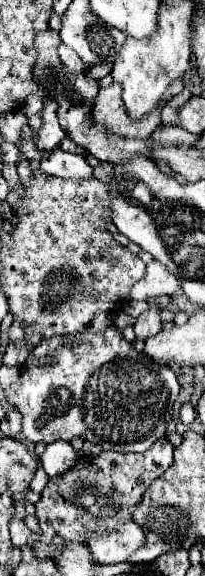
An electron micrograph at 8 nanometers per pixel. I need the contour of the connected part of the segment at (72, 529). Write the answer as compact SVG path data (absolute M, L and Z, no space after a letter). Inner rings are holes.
M167 437L155 441L145 453L115 453L101 451L95 457L83 455L77 465L63 475L51 477L41 493L37 519L41 525L41 537L33 549L39 559L53 559L53 555L67 543L85 543L87 533L111 533L125 521L133 519L133 511L139 505L145 489L167 471L173 459L173 445Z

